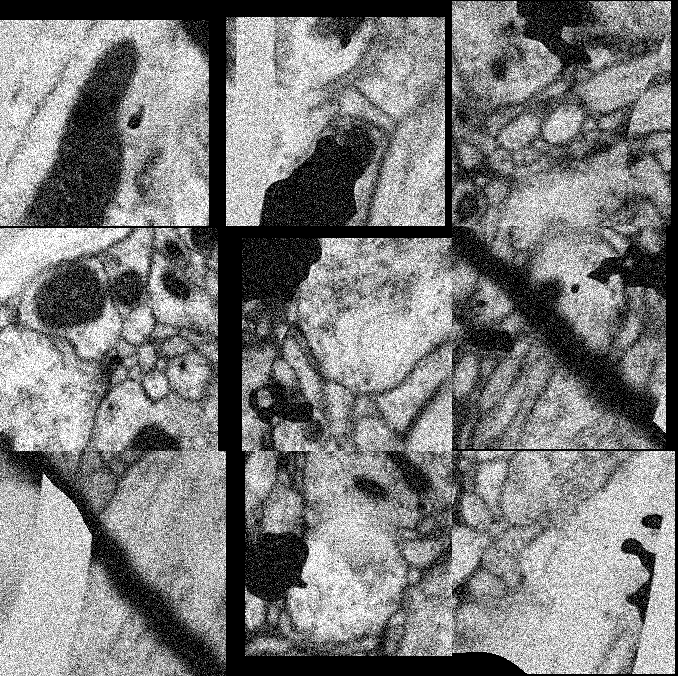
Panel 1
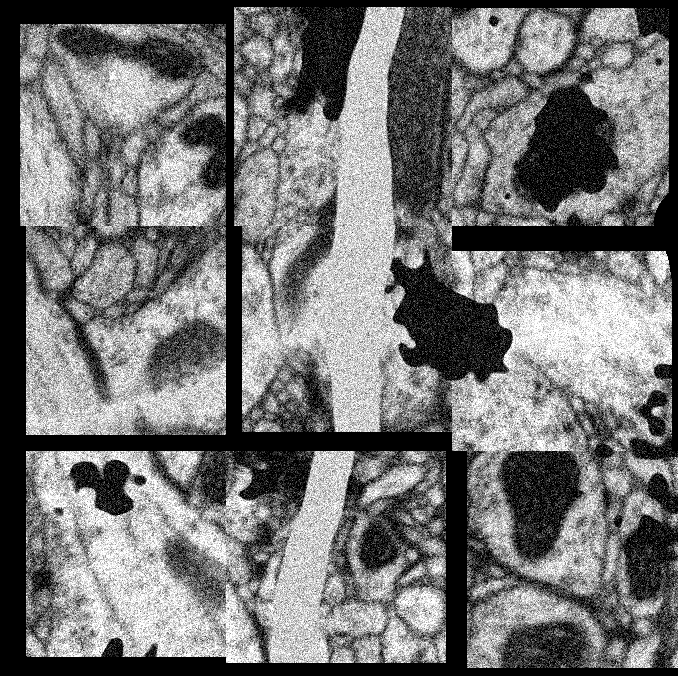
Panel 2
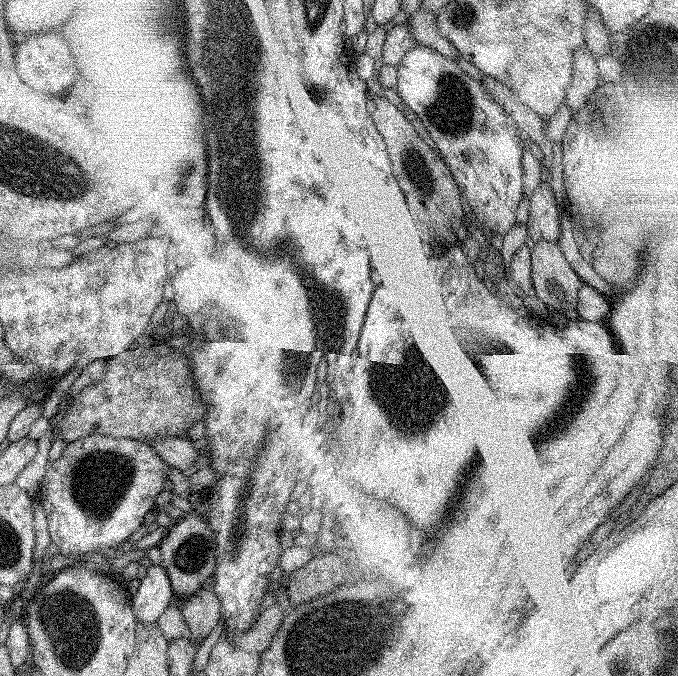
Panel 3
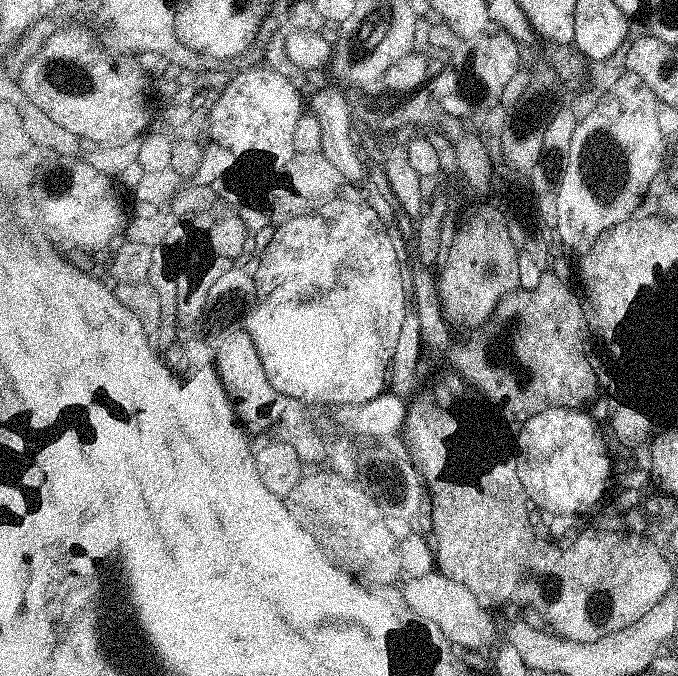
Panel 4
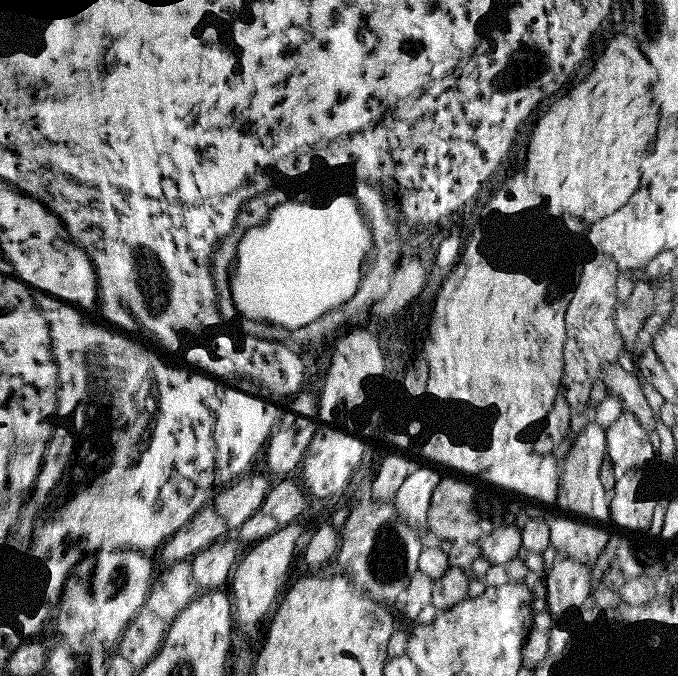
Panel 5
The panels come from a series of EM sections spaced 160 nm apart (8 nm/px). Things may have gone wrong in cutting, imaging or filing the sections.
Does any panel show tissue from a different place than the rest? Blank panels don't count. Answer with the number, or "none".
5

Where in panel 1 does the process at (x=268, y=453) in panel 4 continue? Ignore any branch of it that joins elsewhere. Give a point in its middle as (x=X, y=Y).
(x=371, y=439)

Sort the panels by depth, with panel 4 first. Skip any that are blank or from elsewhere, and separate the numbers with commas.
4, 1, 2, 3

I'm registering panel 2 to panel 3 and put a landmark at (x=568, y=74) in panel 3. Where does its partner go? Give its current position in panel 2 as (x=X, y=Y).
(x=81, y=69)

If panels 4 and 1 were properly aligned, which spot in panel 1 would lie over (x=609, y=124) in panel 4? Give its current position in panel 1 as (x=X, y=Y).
(x=76, y=255)

